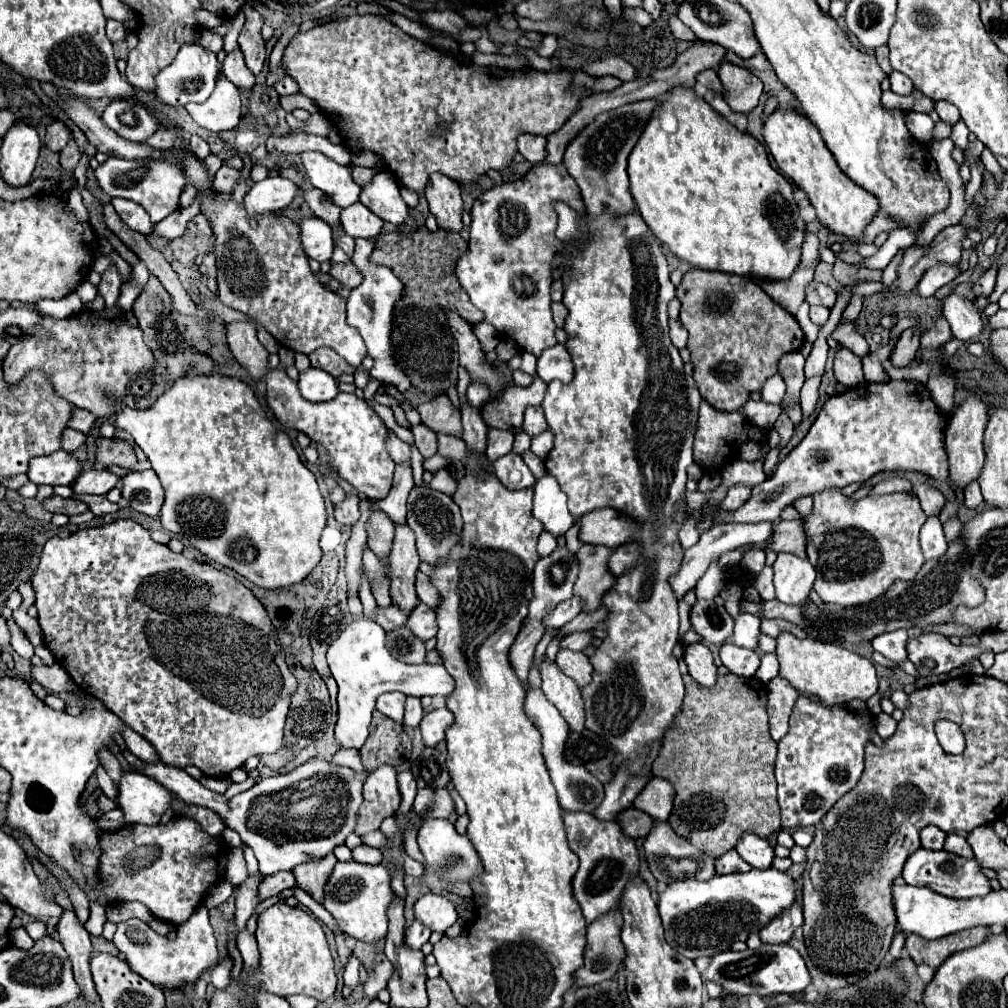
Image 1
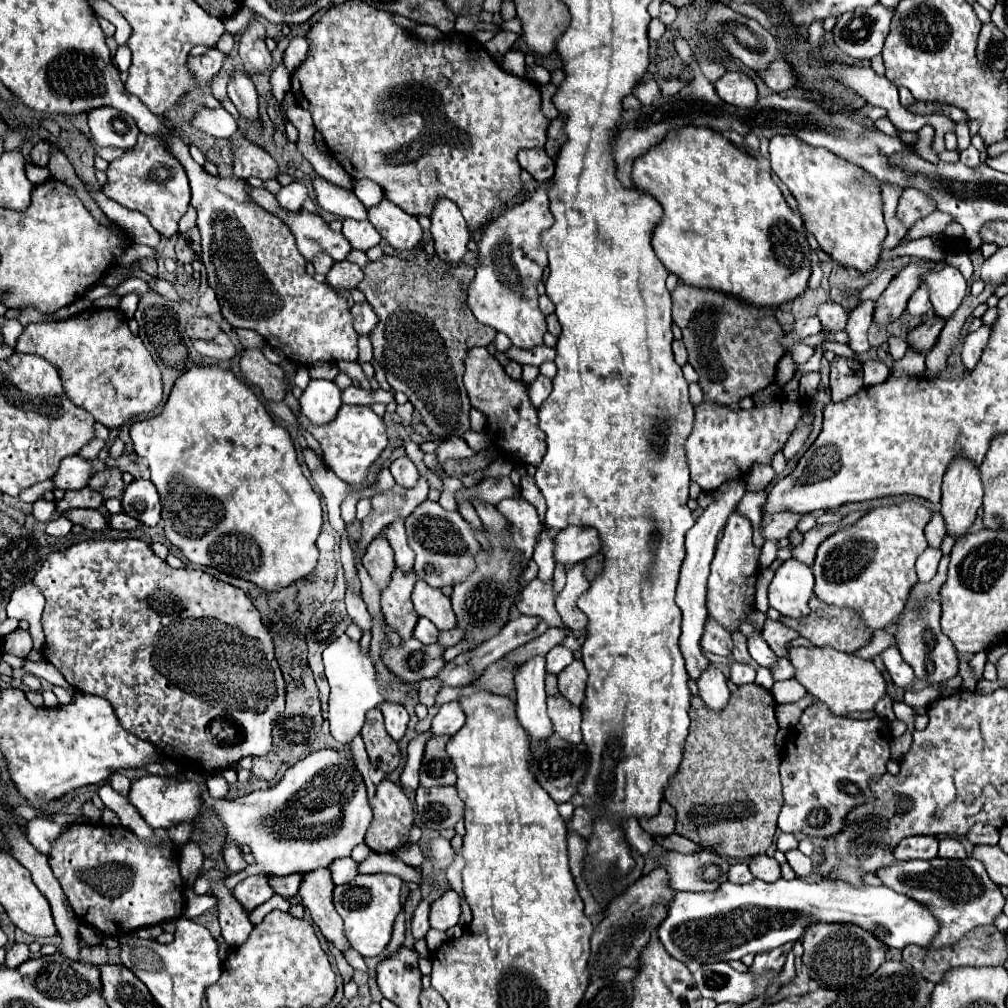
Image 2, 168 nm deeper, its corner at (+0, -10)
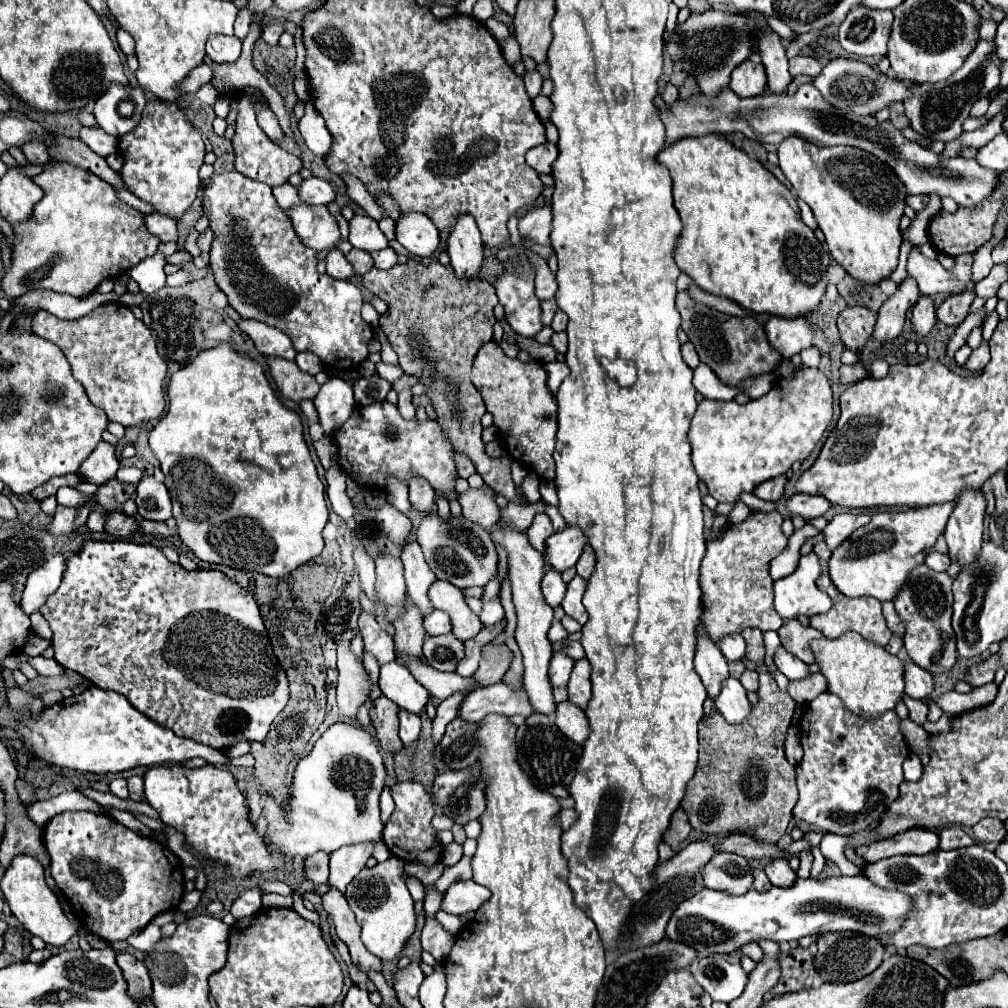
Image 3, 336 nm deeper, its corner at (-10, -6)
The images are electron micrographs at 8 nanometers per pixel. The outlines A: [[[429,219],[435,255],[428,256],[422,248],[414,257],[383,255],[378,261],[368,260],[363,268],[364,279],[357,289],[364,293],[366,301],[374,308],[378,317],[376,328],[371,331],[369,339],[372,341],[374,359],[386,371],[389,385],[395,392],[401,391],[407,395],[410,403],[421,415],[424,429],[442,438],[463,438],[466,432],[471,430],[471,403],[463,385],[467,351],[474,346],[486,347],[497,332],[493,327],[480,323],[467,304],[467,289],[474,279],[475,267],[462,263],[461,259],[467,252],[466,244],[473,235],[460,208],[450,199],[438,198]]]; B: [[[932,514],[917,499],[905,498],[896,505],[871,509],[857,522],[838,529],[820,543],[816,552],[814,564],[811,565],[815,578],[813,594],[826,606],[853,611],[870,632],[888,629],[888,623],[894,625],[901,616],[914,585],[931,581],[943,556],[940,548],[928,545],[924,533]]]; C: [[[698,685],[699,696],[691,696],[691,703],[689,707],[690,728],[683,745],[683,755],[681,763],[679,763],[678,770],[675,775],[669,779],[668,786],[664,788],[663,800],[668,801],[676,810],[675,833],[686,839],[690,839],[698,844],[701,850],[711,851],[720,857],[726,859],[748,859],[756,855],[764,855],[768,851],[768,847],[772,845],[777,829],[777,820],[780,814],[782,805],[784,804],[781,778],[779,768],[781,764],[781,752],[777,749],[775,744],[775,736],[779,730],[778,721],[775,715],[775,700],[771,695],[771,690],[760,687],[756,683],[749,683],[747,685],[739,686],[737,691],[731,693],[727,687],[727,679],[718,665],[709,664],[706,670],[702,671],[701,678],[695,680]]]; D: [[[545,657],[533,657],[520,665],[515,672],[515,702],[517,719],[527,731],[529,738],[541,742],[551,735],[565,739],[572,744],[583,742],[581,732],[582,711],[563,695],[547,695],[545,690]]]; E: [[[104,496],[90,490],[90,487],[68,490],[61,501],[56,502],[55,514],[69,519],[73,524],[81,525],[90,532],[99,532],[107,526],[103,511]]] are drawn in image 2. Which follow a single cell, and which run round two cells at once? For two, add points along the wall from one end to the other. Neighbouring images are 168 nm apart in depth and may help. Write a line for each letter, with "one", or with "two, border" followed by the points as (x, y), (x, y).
A: two, border (436, 254), (446, 262), (460, 262)
B: two, border (929, 546), (915, 560), (914, 569), (919, 581)
C: two, border (731, 693), (726, 704), (720, 709), (711, 708), (699, 695)
D: two, border (547, 695), (547, 715), (555, 733)
E: two, border (101, 509), (69, 509), (64, 514)

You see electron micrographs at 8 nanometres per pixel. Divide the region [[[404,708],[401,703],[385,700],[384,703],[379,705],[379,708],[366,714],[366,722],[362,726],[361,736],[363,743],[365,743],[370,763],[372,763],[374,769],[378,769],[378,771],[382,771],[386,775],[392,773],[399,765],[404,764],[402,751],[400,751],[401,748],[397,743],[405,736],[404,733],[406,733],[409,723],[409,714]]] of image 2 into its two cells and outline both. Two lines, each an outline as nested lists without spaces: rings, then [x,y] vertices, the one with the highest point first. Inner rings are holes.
[[[385,700],[384,703],[379,705],[379,708],[383,715],[387,733],[395,741],[400,741],[405,736],[404,733],[406,733],[409,723],[409,714],[404,709],[404,705]]]
[[[380,708],[366,714],[366,722],[362,726],[361,736],[374,769],[388,775],[399,765],[404,764],[401,748],[385,729]]]

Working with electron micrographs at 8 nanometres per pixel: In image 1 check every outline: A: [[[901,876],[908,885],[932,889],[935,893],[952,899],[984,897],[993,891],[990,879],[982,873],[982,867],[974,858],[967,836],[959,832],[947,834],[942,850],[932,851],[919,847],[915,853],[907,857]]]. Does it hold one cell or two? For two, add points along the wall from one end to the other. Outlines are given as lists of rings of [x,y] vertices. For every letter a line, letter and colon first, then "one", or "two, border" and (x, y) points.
A: two, border (943, 849), (961, 856), (973, 858)

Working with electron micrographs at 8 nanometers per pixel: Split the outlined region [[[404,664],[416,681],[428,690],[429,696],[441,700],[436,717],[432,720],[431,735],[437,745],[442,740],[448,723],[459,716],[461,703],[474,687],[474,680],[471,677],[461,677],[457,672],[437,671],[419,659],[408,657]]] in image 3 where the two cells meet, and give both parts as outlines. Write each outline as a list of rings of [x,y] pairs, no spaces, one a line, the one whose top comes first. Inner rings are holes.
[[[408,657],[404,664],[416,681],[428,690],[429,696],[440,700],[464,690],[471,691],[474,687],[474,680],[471,677],[461,677],[457,672],[437,671],[423,660]]]
[[[464,690],[441,700],[440,705],[437,707],[436,717],[432,720],[431,735],[436,745],[442,740],[448,723],[459,716],[461,703],[464,702],[464,698],[468,692],[469,690]]]

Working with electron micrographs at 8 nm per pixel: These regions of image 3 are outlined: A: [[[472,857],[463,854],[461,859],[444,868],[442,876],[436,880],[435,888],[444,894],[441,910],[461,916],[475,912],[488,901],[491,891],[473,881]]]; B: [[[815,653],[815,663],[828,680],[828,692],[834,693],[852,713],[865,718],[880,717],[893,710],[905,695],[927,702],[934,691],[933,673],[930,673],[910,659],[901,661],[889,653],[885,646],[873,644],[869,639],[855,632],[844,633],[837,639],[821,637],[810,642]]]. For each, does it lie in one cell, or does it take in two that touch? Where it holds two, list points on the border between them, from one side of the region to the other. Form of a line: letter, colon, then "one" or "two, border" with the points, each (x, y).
A: two, border (471, 879), (456, 880), (445, 891), (445, 894)
B: two, border (905, 661), (903, 667), (905, 693)

